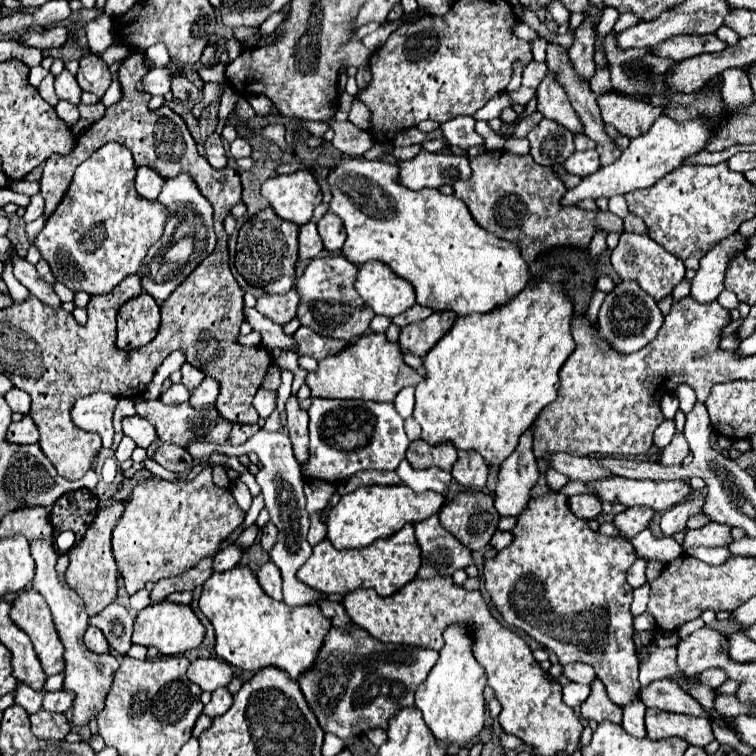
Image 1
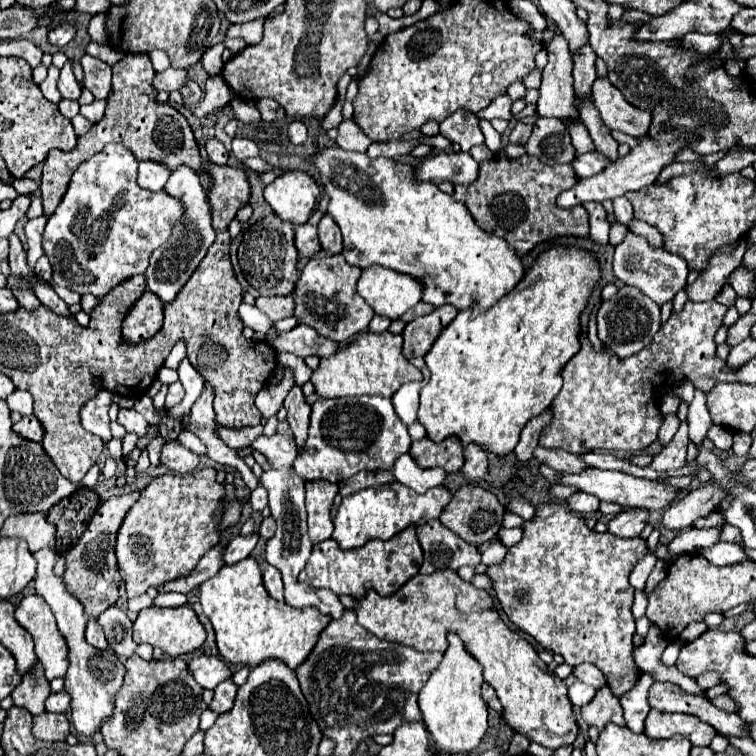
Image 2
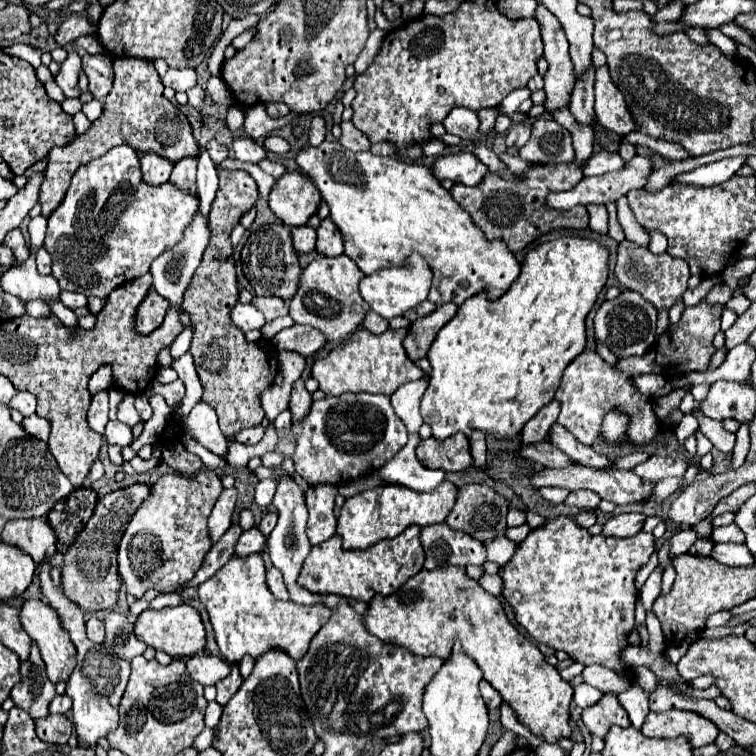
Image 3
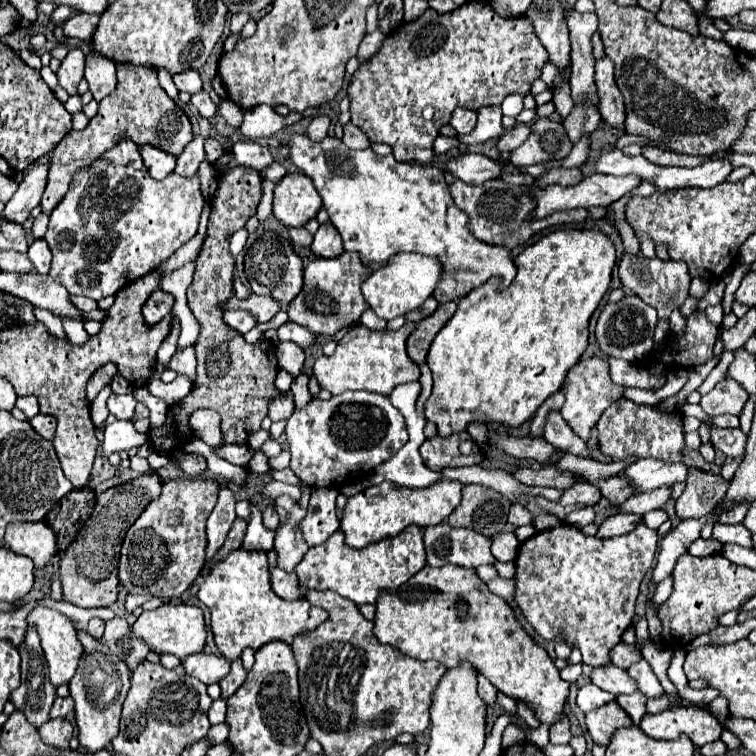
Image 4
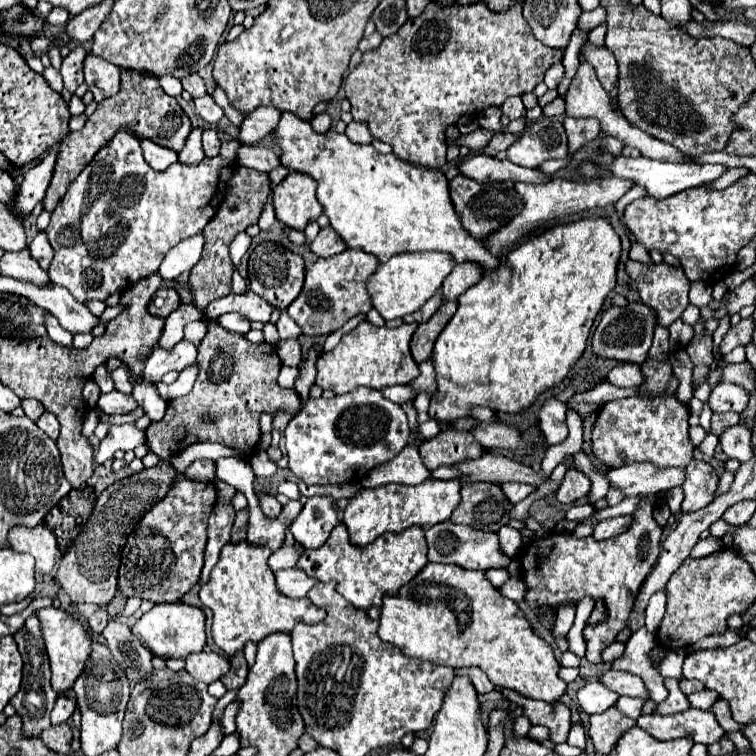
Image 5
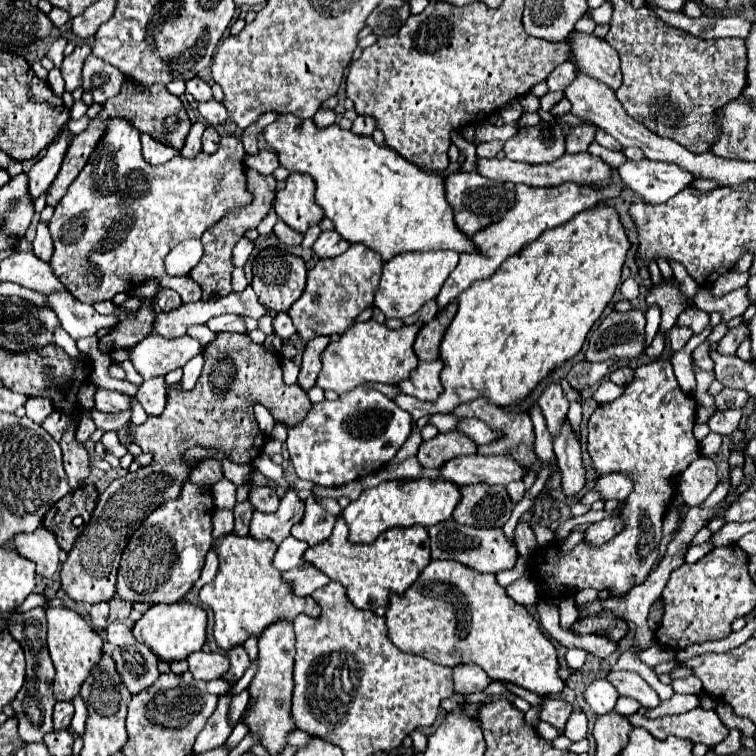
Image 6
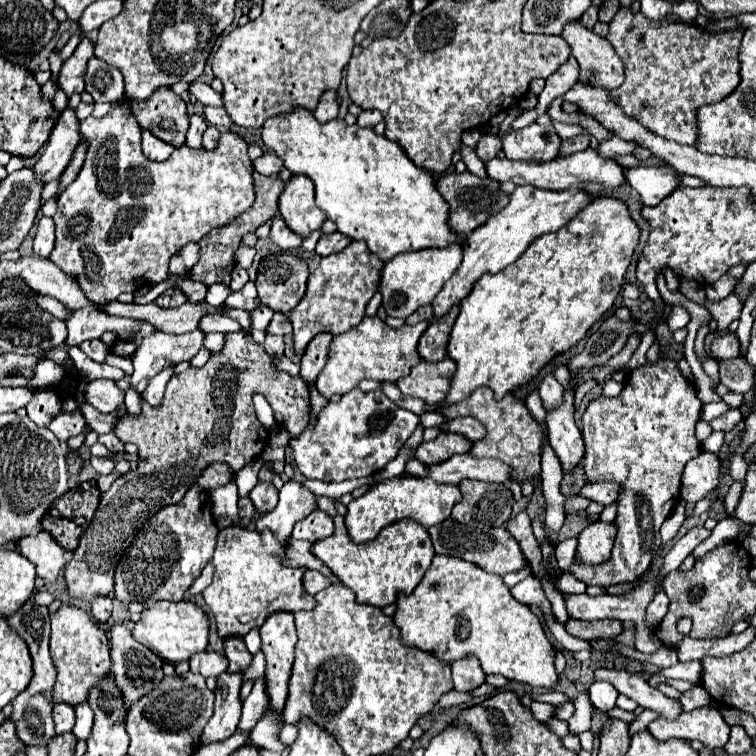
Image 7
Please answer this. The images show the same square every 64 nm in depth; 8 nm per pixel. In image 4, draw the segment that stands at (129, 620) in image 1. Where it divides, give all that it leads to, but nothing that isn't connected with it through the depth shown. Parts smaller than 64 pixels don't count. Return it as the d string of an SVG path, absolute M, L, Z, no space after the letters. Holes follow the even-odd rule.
M114 618L106 622L106 630L102 636L104 644L112 650L114 656L118 656L120 660L124 660L128 664L128 668L136 668L136 664L140 664L140 660L146 660L150 648L140 642L140 638L134 636L130 624L124 618Z

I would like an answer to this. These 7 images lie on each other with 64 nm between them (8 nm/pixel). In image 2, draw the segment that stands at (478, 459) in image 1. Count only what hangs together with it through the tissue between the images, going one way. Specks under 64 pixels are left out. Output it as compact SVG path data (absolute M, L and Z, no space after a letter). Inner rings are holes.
M468 444L464 448L464 456L466 456L466 464L462 466L462 474L466 478L472 478L472 480L482 480L484 474L486 474L486 452L484 448L480 448L480 444Z

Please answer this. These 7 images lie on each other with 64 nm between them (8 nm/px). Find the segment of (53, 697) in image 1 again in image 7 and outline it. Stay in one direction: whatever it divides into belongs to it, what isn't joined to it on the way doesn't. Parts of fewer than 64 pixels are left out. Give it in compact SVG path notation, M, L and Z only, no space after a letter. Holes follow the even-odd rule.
M54 704L54 726L56 726L56 734L64 734L64 732L72 732L74 724L76 724L76 714L74 708L68 704Z

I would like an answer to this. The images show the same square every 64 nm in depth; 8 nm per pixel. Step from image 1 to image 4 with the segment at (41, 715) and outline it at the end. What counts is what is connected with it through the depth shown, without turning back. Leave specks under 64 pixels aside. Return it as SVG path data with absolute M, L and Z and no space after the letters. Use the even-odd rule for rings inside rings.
M56 718L56 720L48 720L38 732L40 732L44 744L66 750L74 730L72 730L72 724L66 718Z

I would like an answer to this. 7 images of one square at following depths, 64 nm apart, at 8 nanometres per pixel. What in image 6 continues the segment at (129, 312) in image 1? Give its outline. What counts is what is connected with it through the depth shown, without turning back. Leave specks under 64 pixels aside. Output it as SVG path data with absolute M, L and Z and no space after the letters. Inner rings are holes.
M162 288L158 292L158 296L154 298L154 310L162 310L162 312L168 312L168 310L174 310L182 304L182 298L178 292L174 290L168 290L168 288Z

